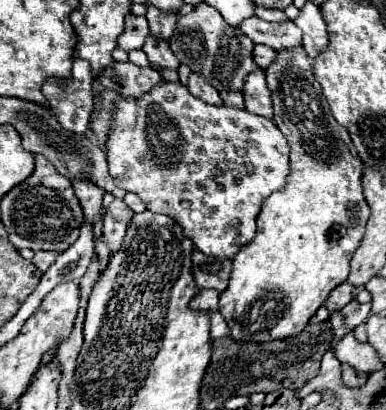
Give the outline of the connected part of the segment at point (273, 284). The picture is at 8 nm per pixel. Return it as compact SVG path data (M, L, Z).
M305 51L277 53L277 59L267 67L265 73L267 85L273 93L273 121L287 137L291 147L291 173L287 177L287 185L263 201L257 217L257 235L233 257L229 285L219 297L219 313L225 317L231 329L229 337L243 343L269 343L299 335L315 311L323 305L329 291L347 279L351 255L361 243L369 217L369 207L361 191L363 163L357 155L357 149L351 145L349 133L345 133L345 129L333 119L321 87L311 73L311 61L307 59Z

